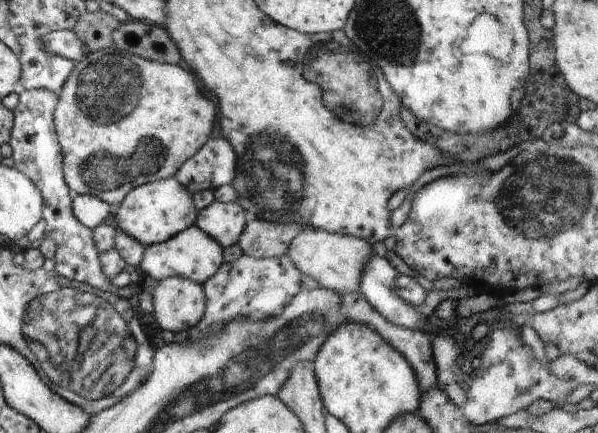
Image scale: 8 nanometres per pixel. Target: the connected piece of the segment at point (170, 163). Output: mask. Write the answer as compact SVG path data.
M111 49L87 54L75 63L53 113L57 141L63 153L65 184L74 195L88 194L117 208L135 187L174 177L181 165L207 141L218 105L185 65L147 60Z

